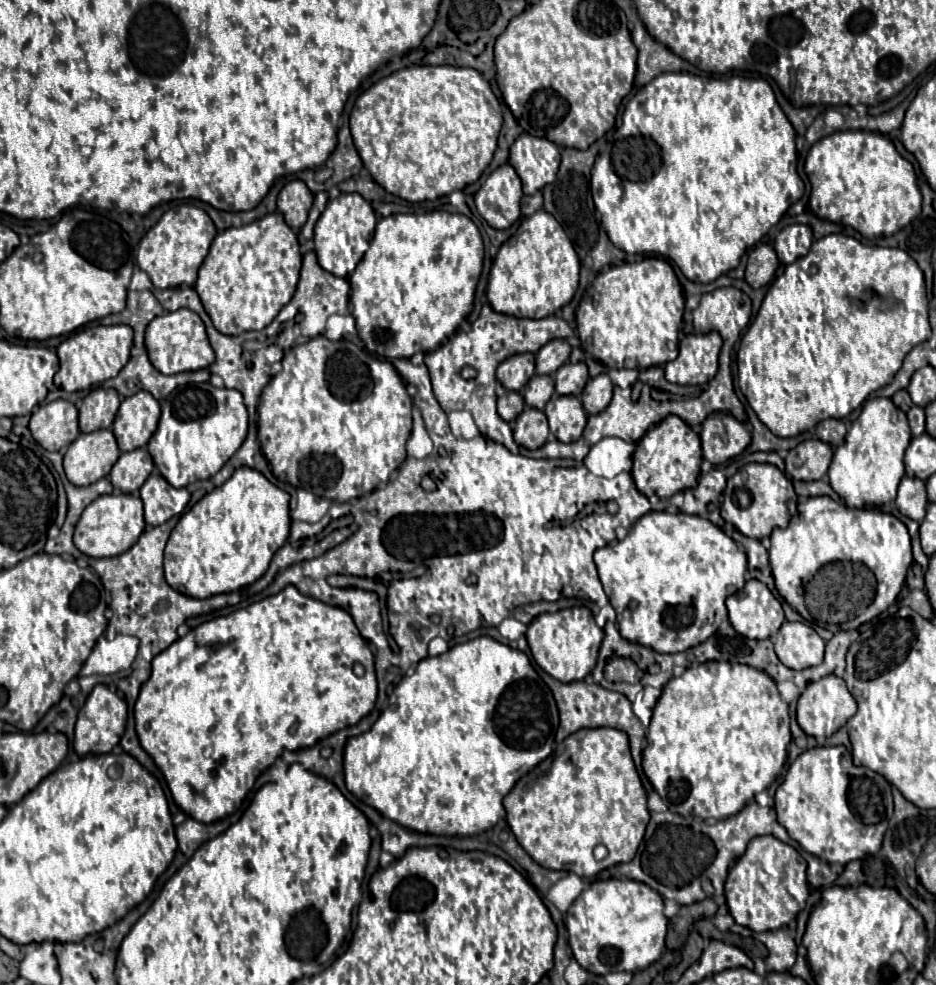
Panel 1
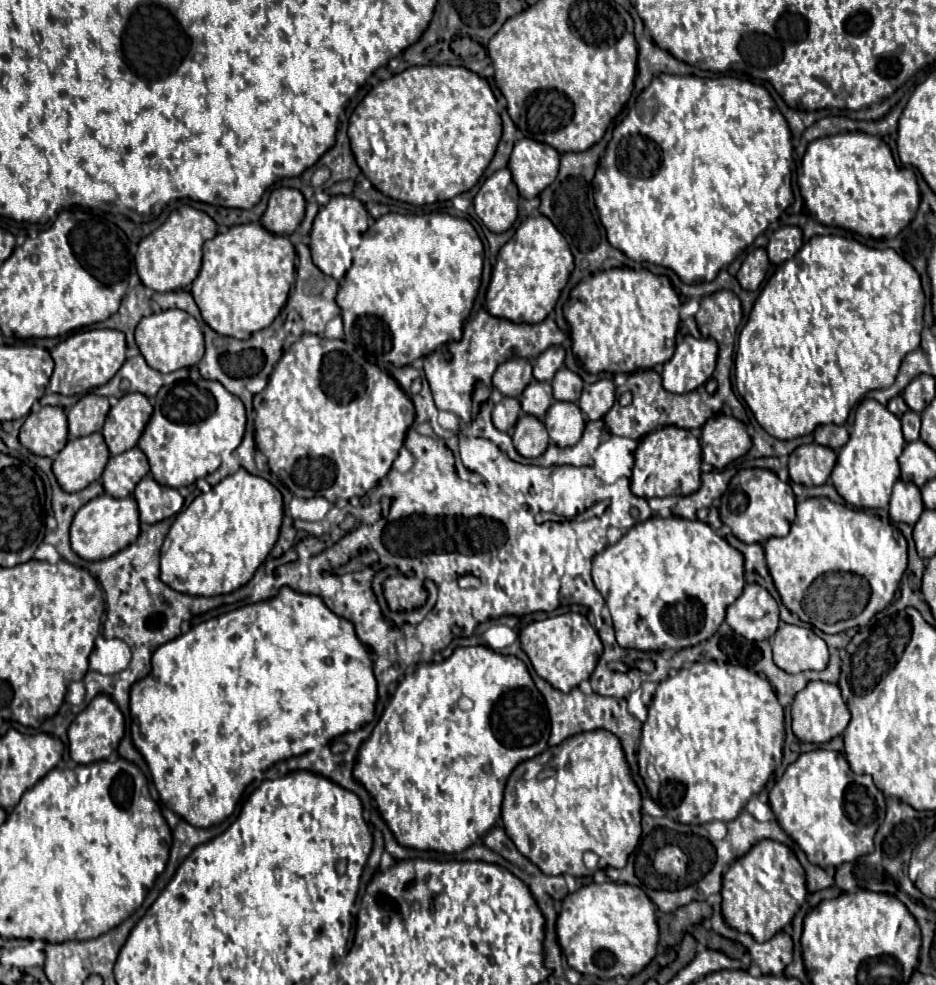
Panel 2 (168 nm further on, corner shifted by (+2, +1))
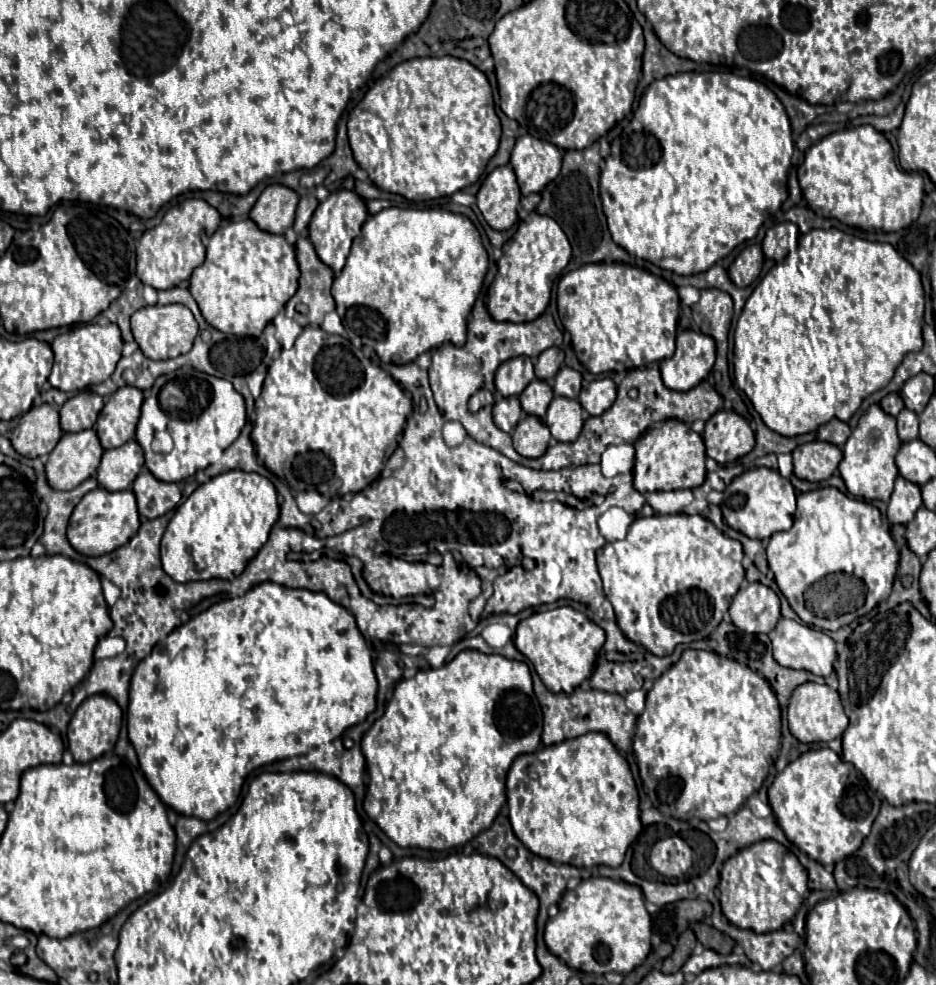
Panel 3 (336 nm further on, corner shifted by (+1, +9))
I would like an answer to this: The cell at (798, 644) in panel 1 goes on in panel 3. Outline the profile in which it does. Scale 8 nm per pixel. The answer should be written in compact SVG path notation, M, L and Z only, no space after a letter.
M779 619L775 633L771 633L771 643L773 643L773 657L783 667L805 669L805 671L811 671L821 677L827 677L833 671L833 661L837 659L835 641L821 629L801 625L793 619Z

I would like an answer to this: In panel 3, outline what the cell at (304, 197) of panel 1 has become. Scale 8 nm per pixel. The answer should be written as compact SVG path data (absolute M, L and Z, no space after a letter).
M269 185L251 209L251 219L263 231L285 233L295 221L297 205L299 195L293 189L285 185Z

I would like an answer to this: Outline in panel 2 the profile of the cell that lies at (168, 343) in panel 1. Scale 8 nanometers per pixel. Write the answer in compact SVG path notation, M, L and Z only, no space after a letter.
M168 309L140 319L136 327L136 345L146 363L160 373L172 373L182 367L192 367L204 355L204 335L198 327L198 321L182 309Z

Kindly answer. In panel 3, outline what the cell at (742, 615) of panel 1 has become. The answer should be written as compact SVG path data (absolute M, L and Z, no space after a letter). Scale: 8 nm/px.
M751 583L739 589L731 601L729 615L733 625L747 633L769 633L775 629L779 613L779 597L763 583Z

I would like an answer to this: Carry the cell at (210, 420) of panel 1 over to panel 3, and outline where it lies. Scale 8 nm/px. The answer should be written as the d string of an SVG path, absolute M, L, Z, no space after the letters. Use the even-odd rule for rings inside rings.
M181 367L169 375L161 375L155 385L145 393L145 401L141 407L141 417L137 423L137 443L143 447L145 451L145 465L147 469L159 479L159 481L183 481L191 475L195 475L199 469L205 469L207 465L211 465L213 461L217 461L223 451L239 437L243 425L246 424L246 406L243 397L233 389L233 385L225 379L201 373L197 369L187 369ZM157 429L167 429L173 437L173 451L167 455L161 453L153 453L151 449L151 439L153 439L153 431Z

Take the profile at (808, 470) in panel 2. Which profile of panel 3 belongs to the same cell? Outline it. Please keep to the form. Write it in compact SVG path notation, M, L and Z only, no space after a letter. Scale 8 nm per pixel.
M827 441L803 443L793 451L795 475L805 481L825 481L833 475L843 453L837 445Z

